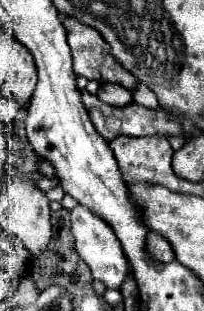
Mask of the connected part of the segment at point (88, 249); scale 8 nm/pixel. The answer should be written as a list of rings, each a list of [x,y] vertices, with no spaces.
[[[76,205],[74,209],[70,209],[70,231],[74,237],[74,249],[78,257],[90,267],[92,277],[102,281],[108,289],[120,289],[120,285],[124,283],[128,275],[128,261],[124,257],[122,245],[114,229],[106,221],[102,221],[98,215],[94,215],[88,207]]]

